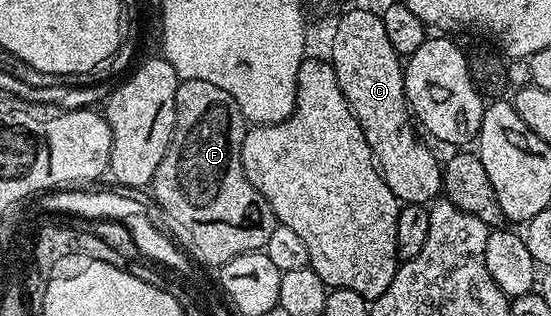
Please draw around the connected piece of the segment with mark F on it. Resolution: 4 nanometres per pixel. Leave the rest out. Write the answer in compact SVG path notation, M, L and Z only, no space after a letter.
M191 79L178 84L175 91L175 127L171 143L153 176L151 196L165 216L172 240L198 266L220 267L244 253L264 250L267 239L271 239L271 231L275 231L279 223L267 199L259 195L243 171L241 148L246 132L245 117L227 91L215 87L215 83L203 83L203 79Z

